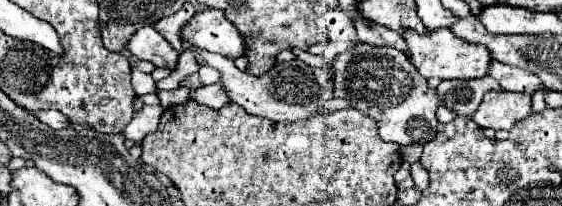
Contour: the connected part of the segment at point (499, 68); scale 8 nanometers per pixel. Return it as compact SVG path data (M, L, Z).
M492 61L490 75L504 87L504 91L522 91L522 93L534 93L538 87L542 87L542 81L532 75L526 69L510 67L498 61Z

